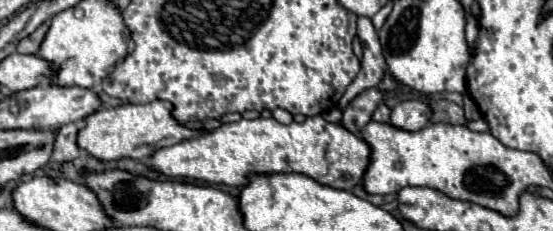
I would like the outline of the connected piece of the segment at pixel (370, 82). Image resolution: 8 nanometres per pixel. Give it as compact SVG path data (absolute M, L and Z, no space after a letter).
M361 16L357 22L357 34L361 38L363 44L363 58L361 58L361 70L357 74L357 78L349 84L349 88L345 90L343 98L339 100L339 108L343 110L359 92L367 90L367 88L375 88L379 86L379 82L383 80L385 72L387 72L387 62L383 60L383 50L377 38L377 32L371 24L369 18Z

